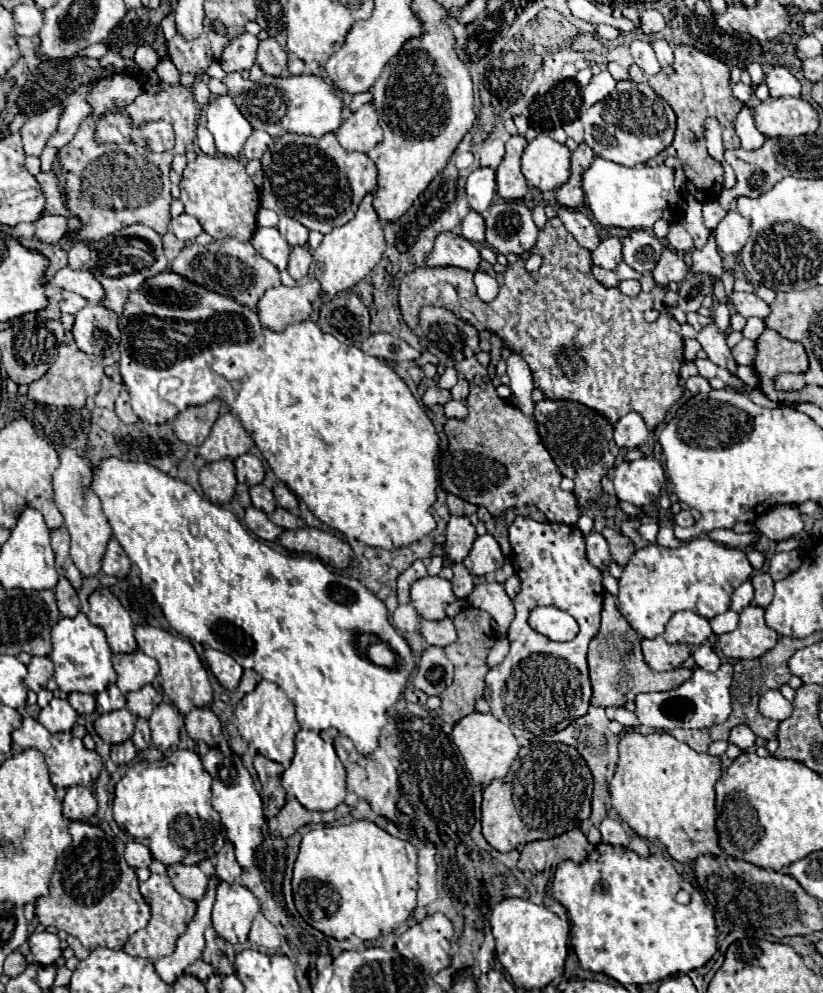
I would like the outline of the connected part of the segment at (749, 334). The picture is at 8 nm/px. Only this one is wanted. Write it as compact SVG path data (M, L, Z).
M750 318L748 322L746 322L746 326L744 326L744 330L742 330L742 334L744 334L744 338L748 338L748 340L758 340L758 336L764 332L764 322L760 320L760 318Z

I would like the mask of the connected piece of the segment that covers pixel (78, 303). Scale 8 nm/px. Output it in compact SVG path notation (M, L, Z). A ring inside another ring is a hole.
M62 292L62 300L60 300L60 310L62 314L76 314L80 308L84 308L88 304L86 298L74 294L74 292Z

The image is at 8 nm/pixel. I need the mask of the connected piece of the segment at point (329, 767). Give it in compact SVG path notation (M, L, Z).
M300 730L296 734L296 754L290 768L282 774L282 786L287 799L296 798L308 810L334 810L346 798L346 770L336 756L332 744L324 742L314 730Z

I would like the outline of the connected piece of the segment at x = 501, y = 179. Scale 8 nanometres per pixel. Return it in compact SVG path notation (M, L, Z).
M512 136L506 142L506 156L496 170L496 190L504 200L518 200L528 192L526 178L520 170L520 156L526 148L526 140L522 136Z

